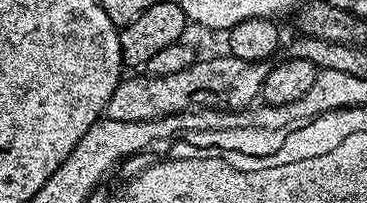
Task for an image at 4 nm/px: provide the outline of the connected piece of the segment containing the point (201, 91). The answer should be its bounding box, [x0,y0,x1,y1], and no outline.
[104,54,270,122]

